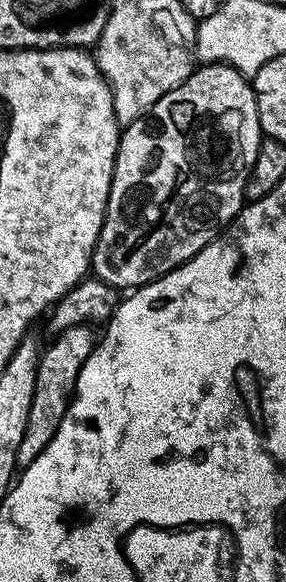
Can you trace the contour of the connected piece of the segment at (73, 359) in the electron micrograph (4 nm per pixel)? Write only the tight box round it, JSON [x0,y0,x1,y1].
[16,324,98,467]

